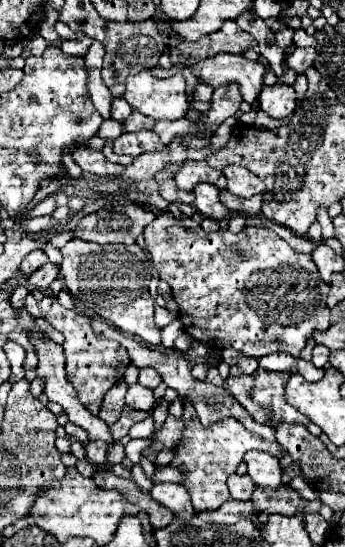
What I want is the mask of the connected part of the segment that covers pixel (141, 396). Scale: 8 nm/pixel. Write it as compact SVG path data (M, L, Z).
M130 385L128 387L128 393L126 393L126 405L130 409L136 409L136 411L152 411L154 405L156 405L156 399L152 395L150 389L144 389L142 385Z

